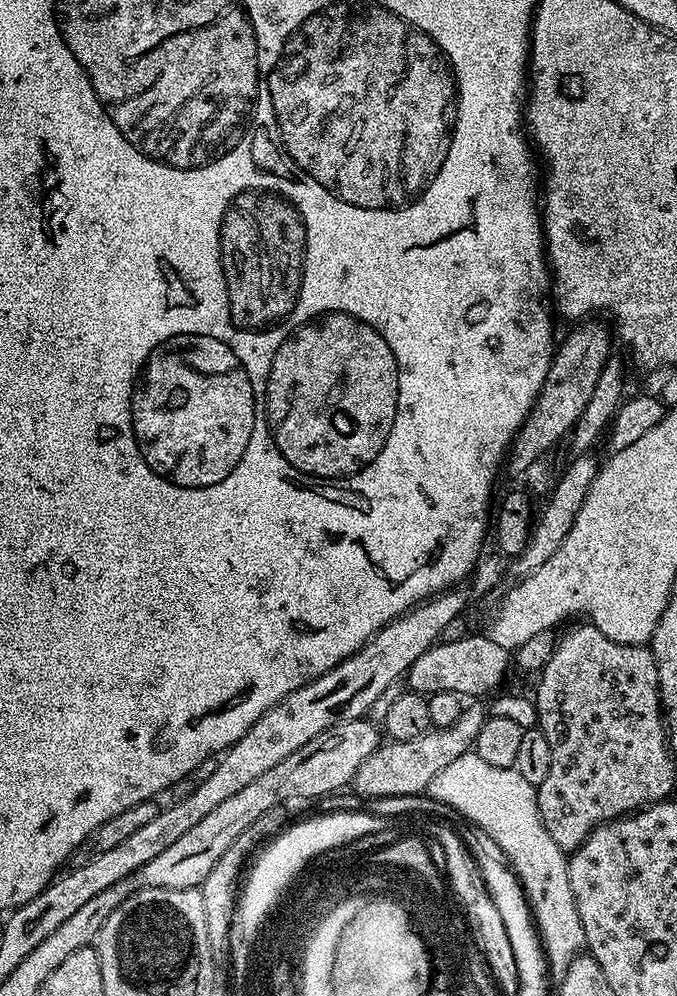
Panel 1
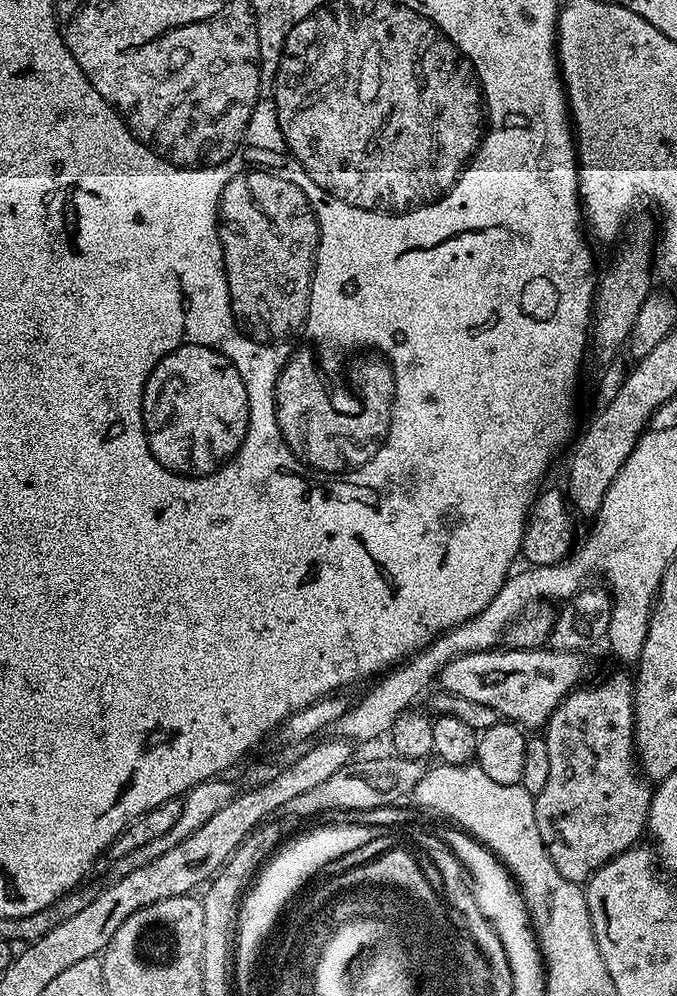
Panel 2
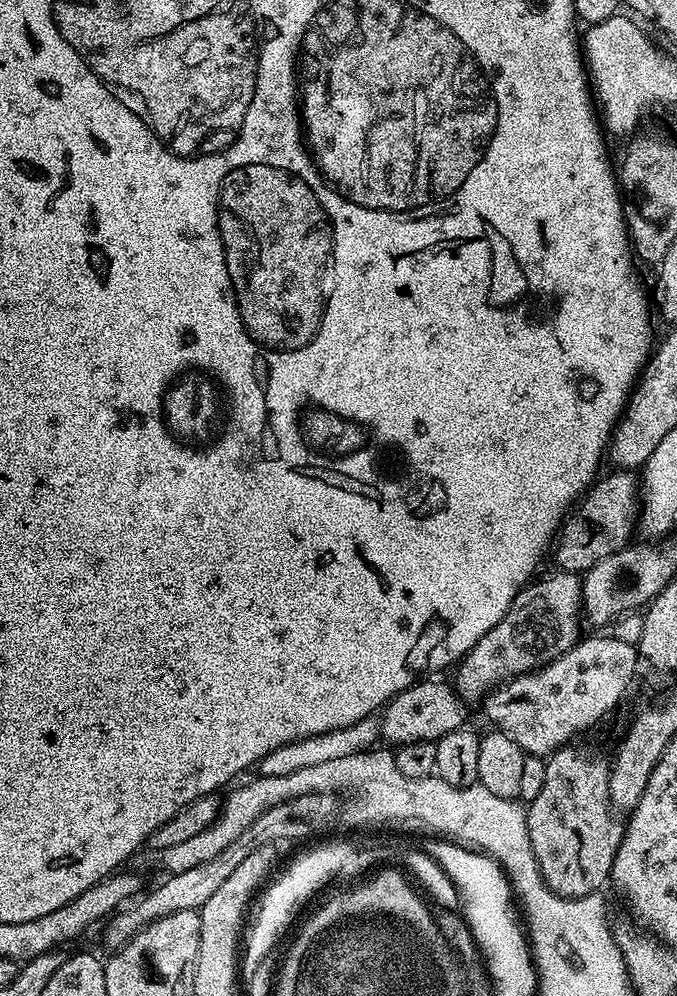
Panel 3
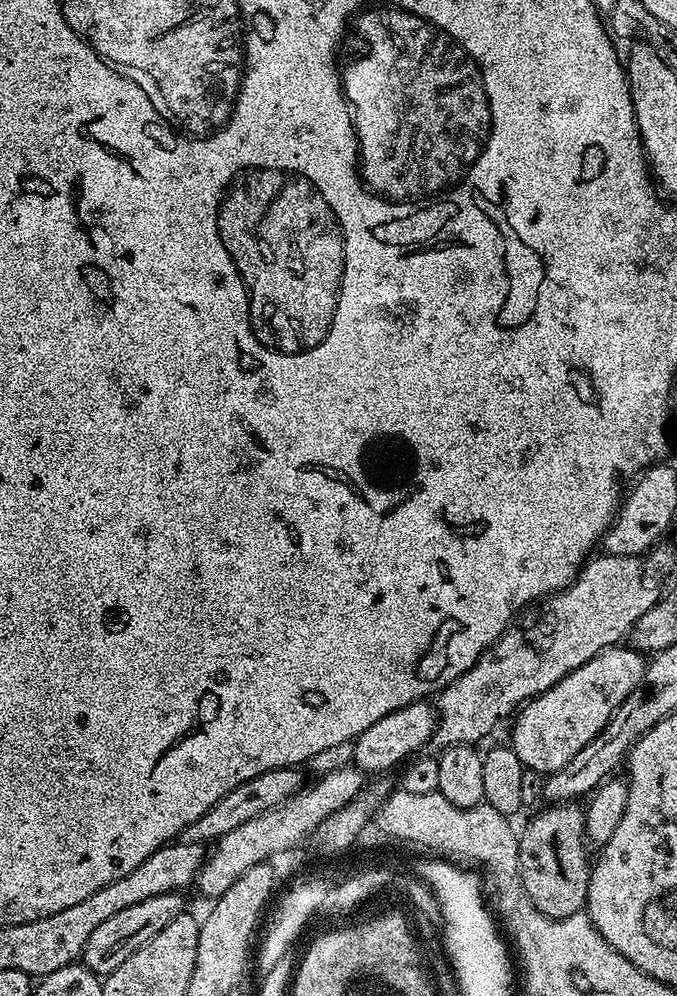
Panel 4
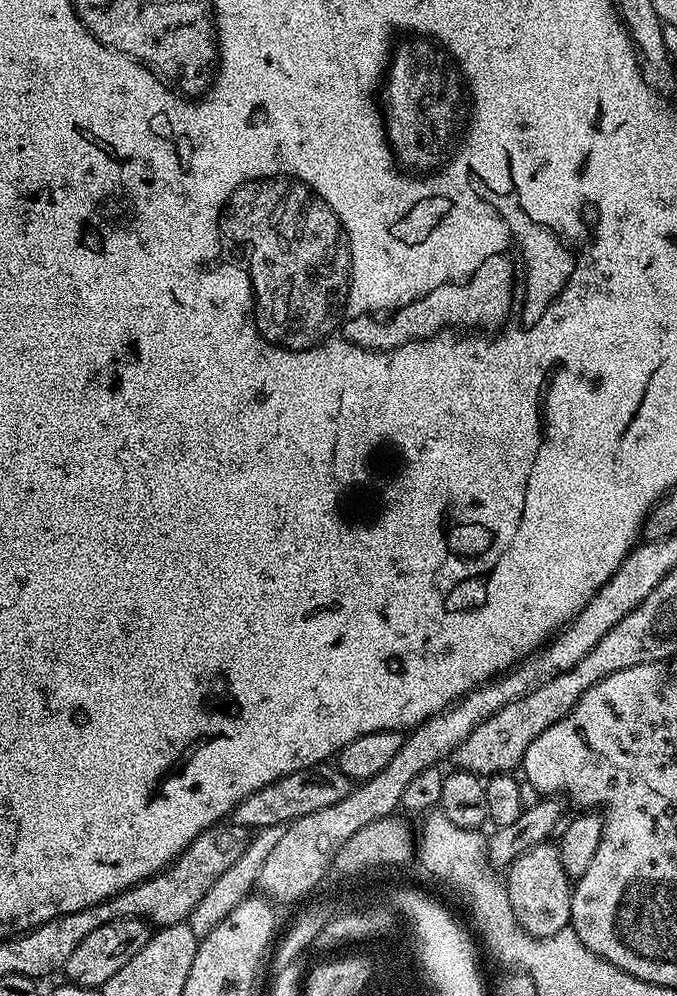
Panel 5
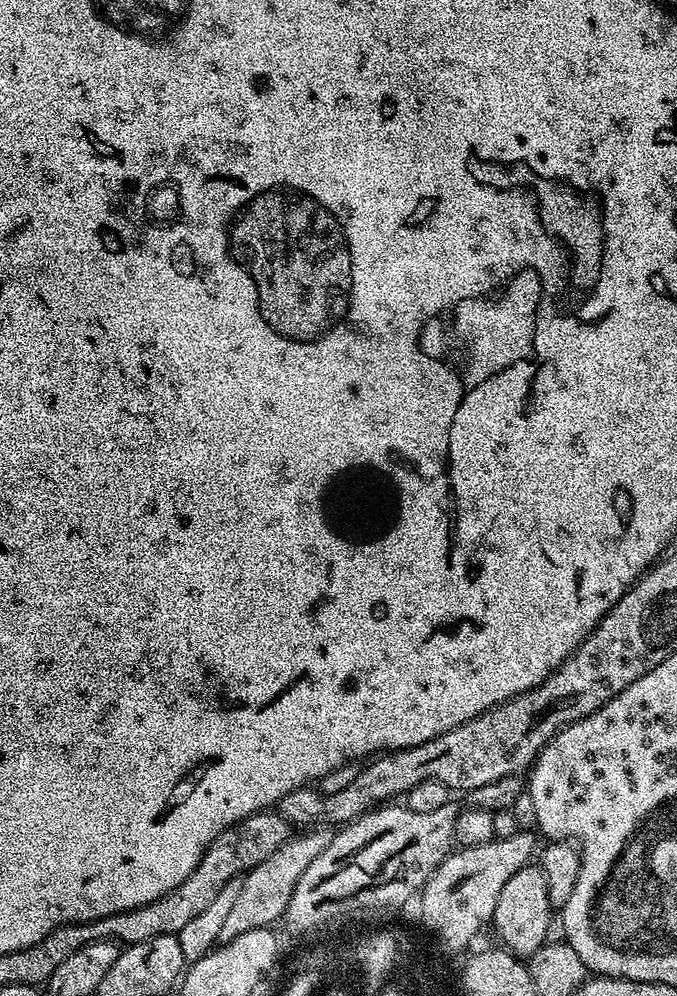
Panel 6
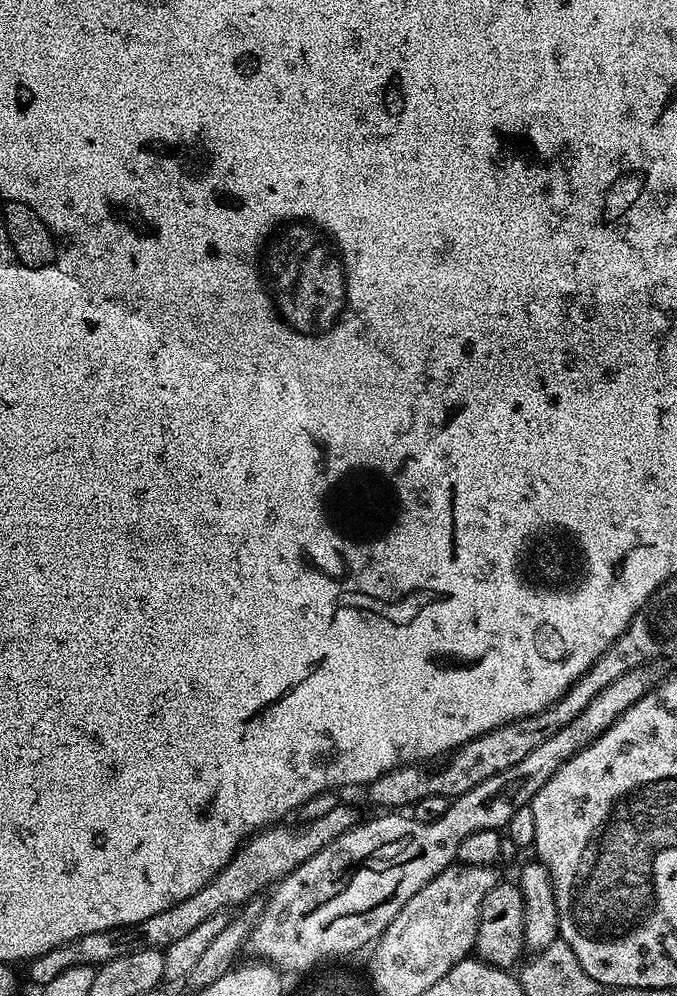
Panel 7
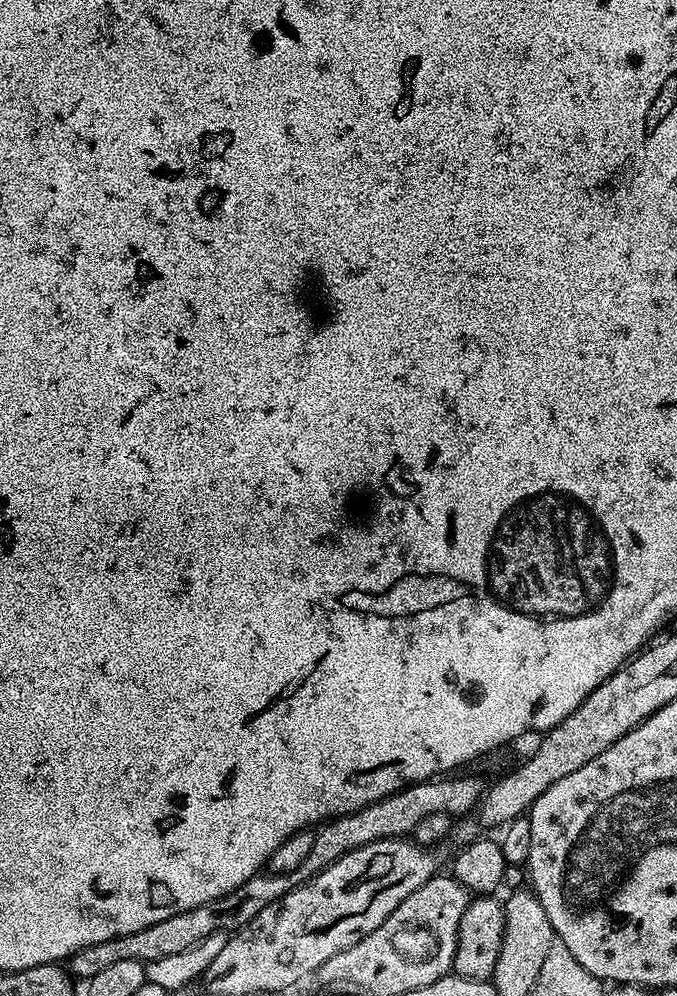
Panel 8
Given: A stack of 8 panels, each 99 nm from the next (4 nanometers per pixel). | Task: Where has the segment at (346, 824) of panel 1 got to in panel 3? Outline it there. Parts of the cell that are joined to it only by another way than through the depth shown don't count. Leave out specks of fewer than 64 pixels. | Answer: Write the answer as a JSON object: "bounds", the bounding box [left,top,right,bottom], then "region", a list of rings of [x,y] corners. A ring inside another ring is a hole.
{"bounds":[241,844,368,979],"region":[[[328,844],[314,848],[300,855],[280,876],[271,881],[259,897],[260,904],[250,930],[246,936],[241,959],[241,975],[248,979],[259,975],[263,968],[261,963],[273,950],[278,940],[285,934],[302,906],[318,891],[326,887],[338,877],[361,877],[360,868],[368,864],[368,860],[358,860],[354,854],[357,845]]]}

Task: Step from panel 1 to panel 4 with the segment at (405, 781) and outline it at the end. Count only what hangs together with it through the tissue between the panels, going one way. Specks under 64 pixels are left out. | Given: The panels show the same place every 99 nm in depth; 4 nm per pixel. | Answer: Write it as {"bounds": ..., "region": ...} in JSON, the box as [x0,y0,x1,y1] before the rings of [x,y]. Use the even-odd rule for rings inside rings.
{"bounds":[82,892,185,978],"region":[[[167,892],[146,898],[146,902],[134,902],[134,906],[126,906],[126,910],[118,910],[118,914],[106,918],[106,922],[102,922],[102,926],[98,926],[98,930],[86,938],[82,963],[101,978],[109,976],[118,970],[118,966],[122,966],[122,962],[126,962],[126,958],[130,958],[130,954],[134,954],[134,950],[142,950],[142,946],[146,946],[154,934],[166,930],[174,918],[185,915],[184,898],[179,892]]]}

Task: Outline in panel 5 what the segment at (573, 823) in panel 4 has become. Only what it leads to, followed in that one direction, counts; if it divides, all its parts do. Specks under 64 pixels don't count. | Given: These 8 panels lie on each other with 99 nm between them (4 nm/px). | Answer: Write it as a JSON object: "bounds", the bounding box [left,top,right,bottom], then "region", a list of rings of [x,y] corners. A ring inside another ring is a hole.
{"bounds":[506,842,574,936],"region":[[[545,842],[523,852],[506,870],[506,883],[516,920],[531,936],[553,936],[571,925],[574,884],[562,866],[555,843]]]}

